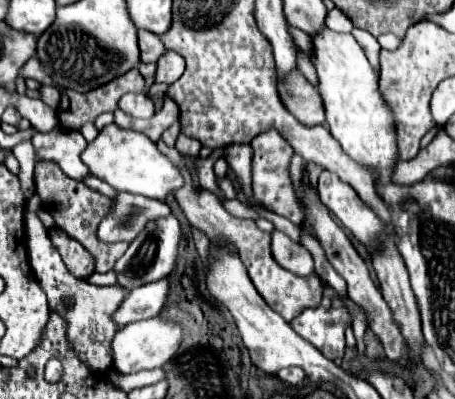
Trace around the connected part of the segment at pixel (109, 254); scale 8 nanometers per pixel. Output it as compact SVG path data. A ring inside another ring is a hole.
M43 161L41 165L37 165L37 169L35 169L35 191L39 193L39 197L43 201L43 207L49 209L49 213L53 215L57 227L63 229L69 237L77 239L95 257L95 269L97 269L97 273L111 271L115 267L117 259L129 247L129 243L125 243L125 241L113 243L113 245L105 245L105 243L97 241L97 237L95 237L97 225L113 209L113 199L109 199L105 195L99 195L97 191L93 191L85 183L69 181L69 177L65 177L65 173L61 173L61 167L57 163L53 163L53 161Z

